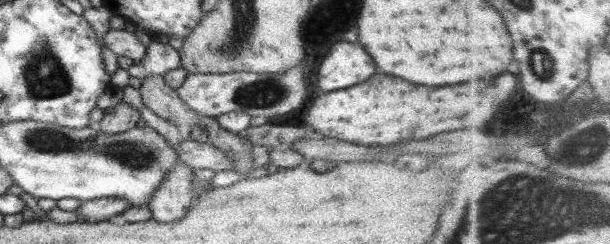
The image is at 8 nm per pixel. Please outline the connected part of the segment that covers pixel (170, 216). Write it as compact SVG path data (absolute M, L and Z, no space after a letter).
M177 158L165 182L157 186L157 193L147 202L151 216L157 222L177 222L185 218L192 206L192 169Z

